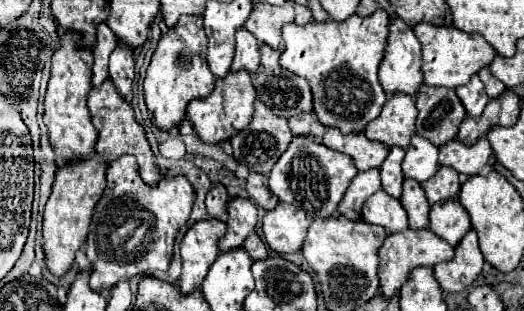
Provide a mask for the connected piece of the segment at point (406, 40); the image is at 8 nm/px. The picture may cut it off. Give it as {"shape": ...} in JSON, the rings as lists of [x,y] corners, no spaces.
{"shape":[[[400,18],[390,24],[390,36],[386,44],[386,56],[380,64],[380,84],[386,94],[416,96],[422,82],[422,54],[420,42],[412,28]]]}

